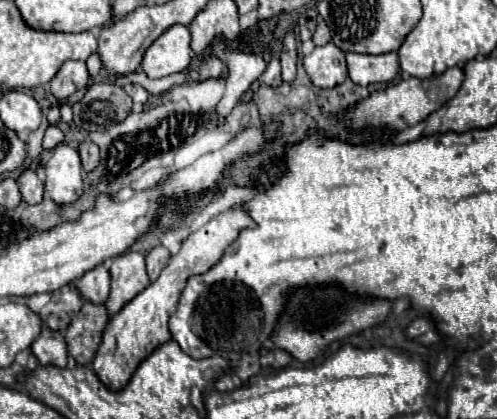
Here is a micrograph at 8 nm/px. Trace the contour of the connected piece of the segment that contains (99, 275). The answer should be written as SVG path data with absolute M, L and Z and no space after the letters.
M98 266L80 278L76 282L76 288L84 300L92 304L104 304L110 292L110 274L106 268Z

